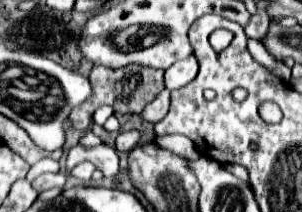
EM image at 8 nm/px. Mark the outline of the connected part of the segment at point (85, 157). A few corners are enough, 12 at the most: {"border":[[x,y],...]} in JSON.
{"border":[[105,143],[71,147],[75,165],[91,161],[105,177],[117,177],[117,151]]}

